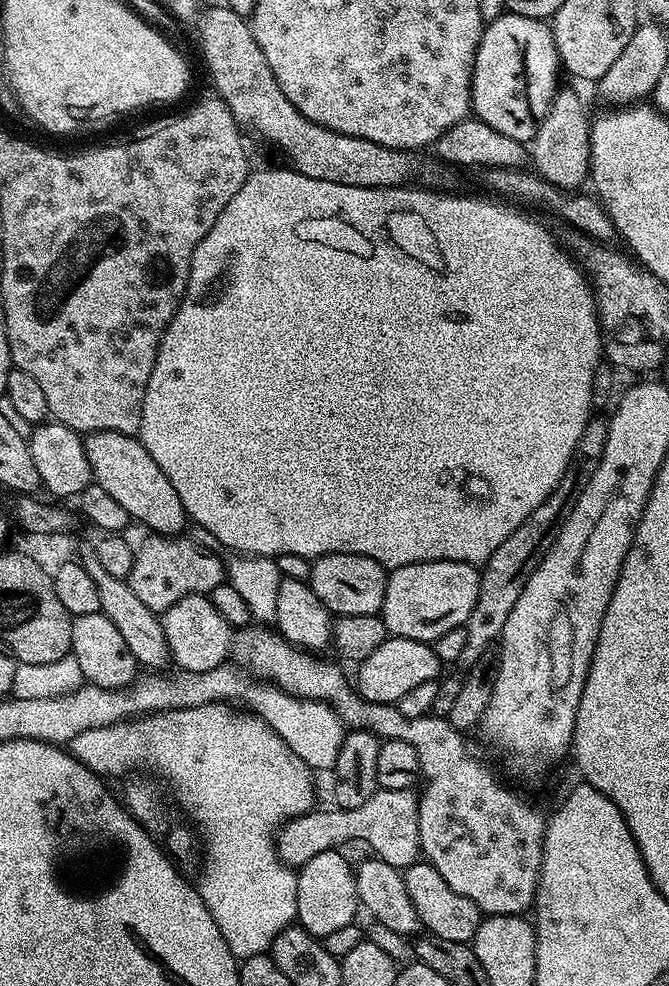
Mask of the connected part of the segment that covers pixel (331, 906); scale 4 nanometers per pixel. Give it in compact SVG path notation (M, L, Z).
M340 850L319 852L314 854L314 858L310 858L310 862L299 865L296 877L296 920L311 936L322 938L357 919L356 873L353 865L351 863L348 865L348 860L342 853Z

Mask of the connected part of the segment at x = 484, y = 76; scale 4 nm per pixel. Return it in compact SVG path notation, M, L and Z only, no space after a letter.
M508 12L498 17L485 27L474 58L472 112L475 119L486 122L486 126L494 126L498 134L506 134L521 142L531 142L536 133L536 125L546 115L550 102L556 97L556 75L561 75L561 72L560 55L554 46L552 30L544 20L520 16L517 12Z

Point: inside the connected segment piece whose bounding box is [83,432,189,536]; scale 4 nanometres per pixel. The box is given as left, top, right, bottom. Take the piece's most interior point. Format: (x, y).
(121, 464)

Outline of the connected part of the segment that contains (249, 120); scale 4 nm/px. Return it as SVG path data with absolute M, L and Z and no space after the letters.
M223 3L213 8L204 8L198 23L200 30L200 52L204 55L204 64L212 75L212 84L216 87L215 95L226 102L226 106L234 114L241 129L253 128L264 140L269 140L274 147L280 148L287 163L303 176L318 178L322 182L338 182L342 186L366 186L367 188L403 188L420 185L433 190L452 190L456 184L456 176L451 167L437 162L435 159L423 160L416 150L378 146L378 142L370 142L366 138L338 134L326 126L318 126L310 122L282 94L282 86L278 86L278 78L274 78L274 70L270 70L270 62L266 62L266 54L262 54L262 46L252 33L252 25L245 17L230 10Z

